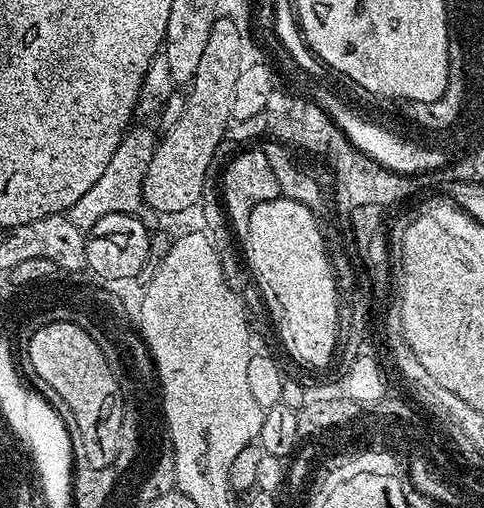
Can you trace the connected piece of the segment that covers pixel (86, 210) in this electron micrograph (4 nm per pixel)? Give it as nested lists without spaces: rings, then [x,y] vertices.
[[[152,126],[134,127],[124,132],[123,139],[114,150],[113,157],[109,159],[105,172],[101,173],[96,184],[67,212],[68,218],[79,231],[84,233],[90,231],[97,221],[108,216],[109,213],[140,214],[144,210],[143,181],[145,173],[148,172],[149,163],[153,159],[153,153],[156,152],[159,135]]]

